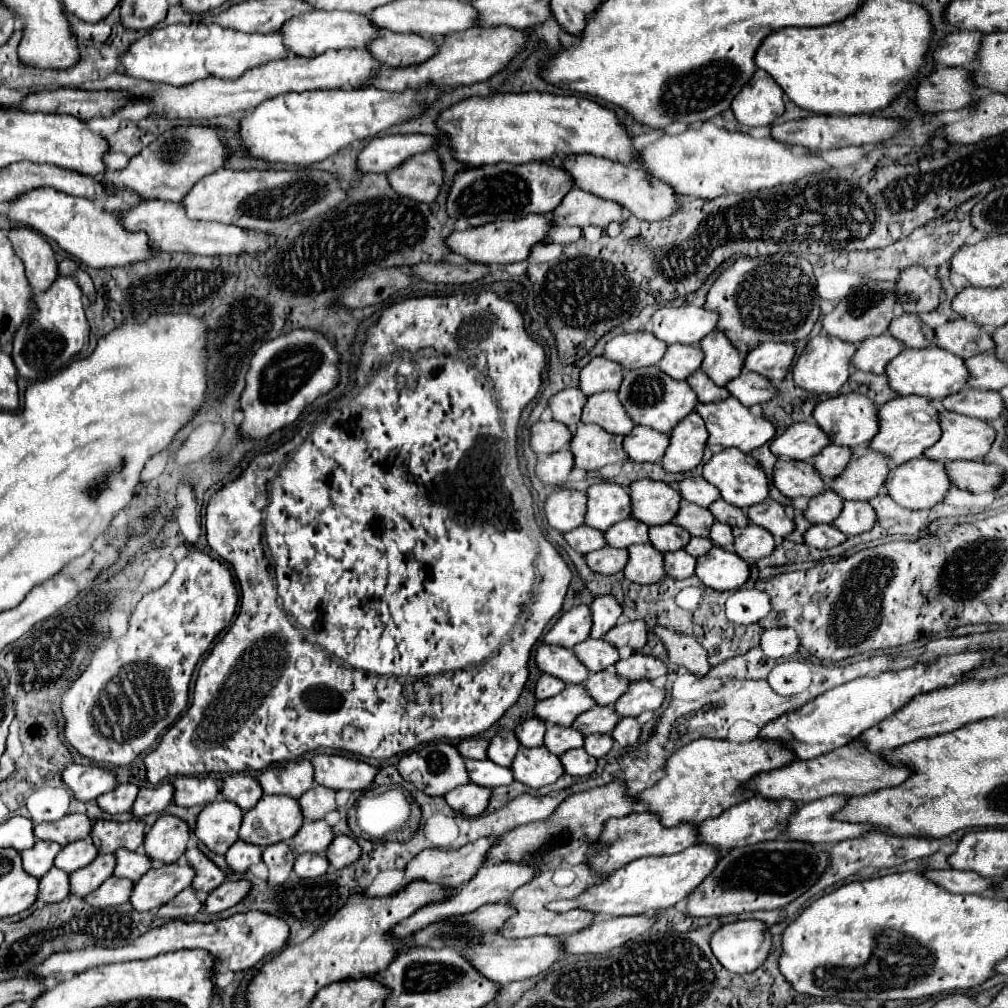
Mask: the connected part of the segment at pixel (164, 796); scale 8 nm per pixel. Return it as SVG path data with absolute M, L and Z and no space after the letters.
M159 783L155 787L143 787L135 799L133 813L137 819L149 813L163 813L163 809L173 801L175 787L171 783Z

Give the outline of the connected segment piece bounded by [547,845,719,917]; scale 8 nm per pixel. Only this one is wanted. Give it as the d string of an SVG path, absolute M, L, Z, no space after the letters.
M693 845L675 855L661 855L661 857L641 857L625 867L617 869L609 875L603 883L589 887L579 897L569 901L551 901L547 909L553 913L565 913L571 909L589 911L593 915L603 917L623 917L623 915L653 915L659 909L673 907L677 901L685 899L709 871L713 871L719 853L707 845Z

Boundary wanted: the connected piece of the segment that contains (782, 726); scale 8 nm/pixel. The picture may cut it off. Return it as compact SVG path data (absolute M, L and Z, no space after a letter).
M965 651L961 655L949 655L949 659L933 659L933 663L925 665L919 663L917 667L909 667L905 671L887 671L885 675L849 681L817 695L815 699L807 701L803 707L787 715L769 721L765 727L761 727L757 737L785 745L789 751L795 753L797 759L815 759L817 755L825 755L829 751L835 751L837 747L843 747L845 743L851 743L857 735L895 713L915 695L963 681L967 671L979 667L991 655L993 651Z

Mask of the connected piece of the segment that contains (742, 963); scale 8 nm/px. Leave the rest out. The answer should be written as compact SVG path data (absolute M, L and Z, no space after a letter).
M733 921L719 927L709 945L727 971L751 973L765 961L771 949L771 935L761 921Z

